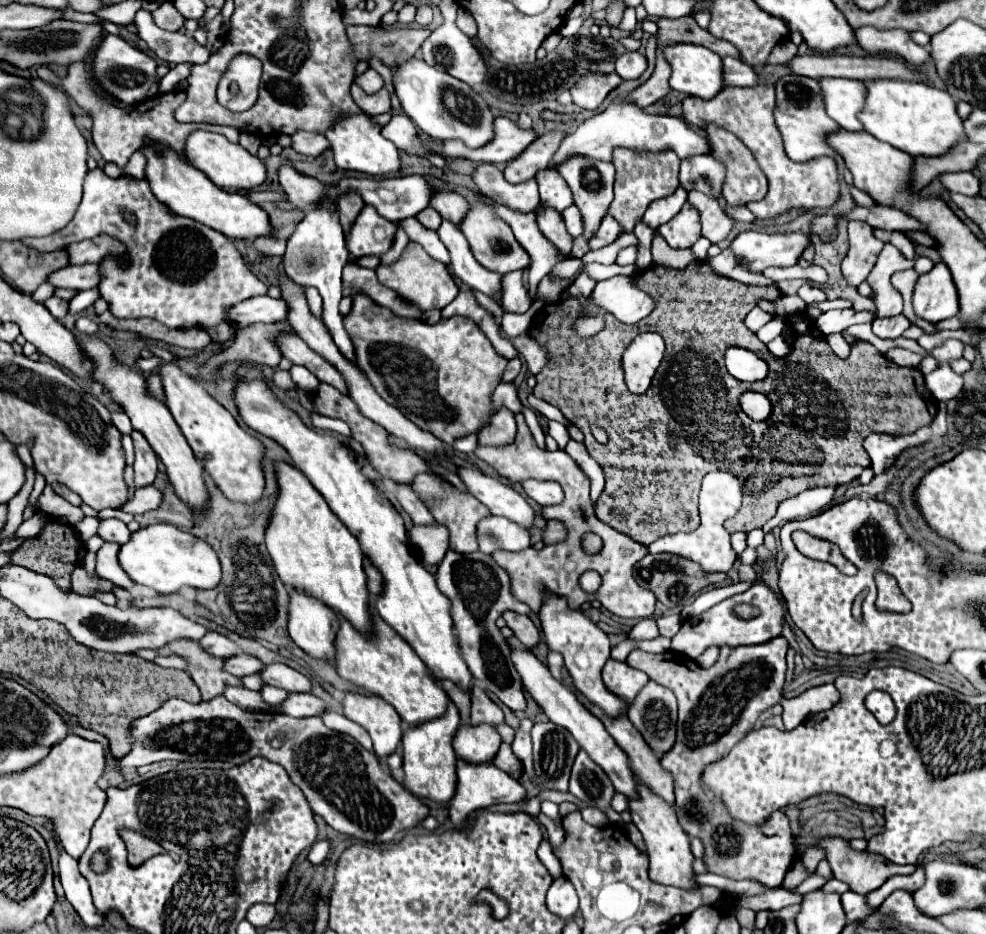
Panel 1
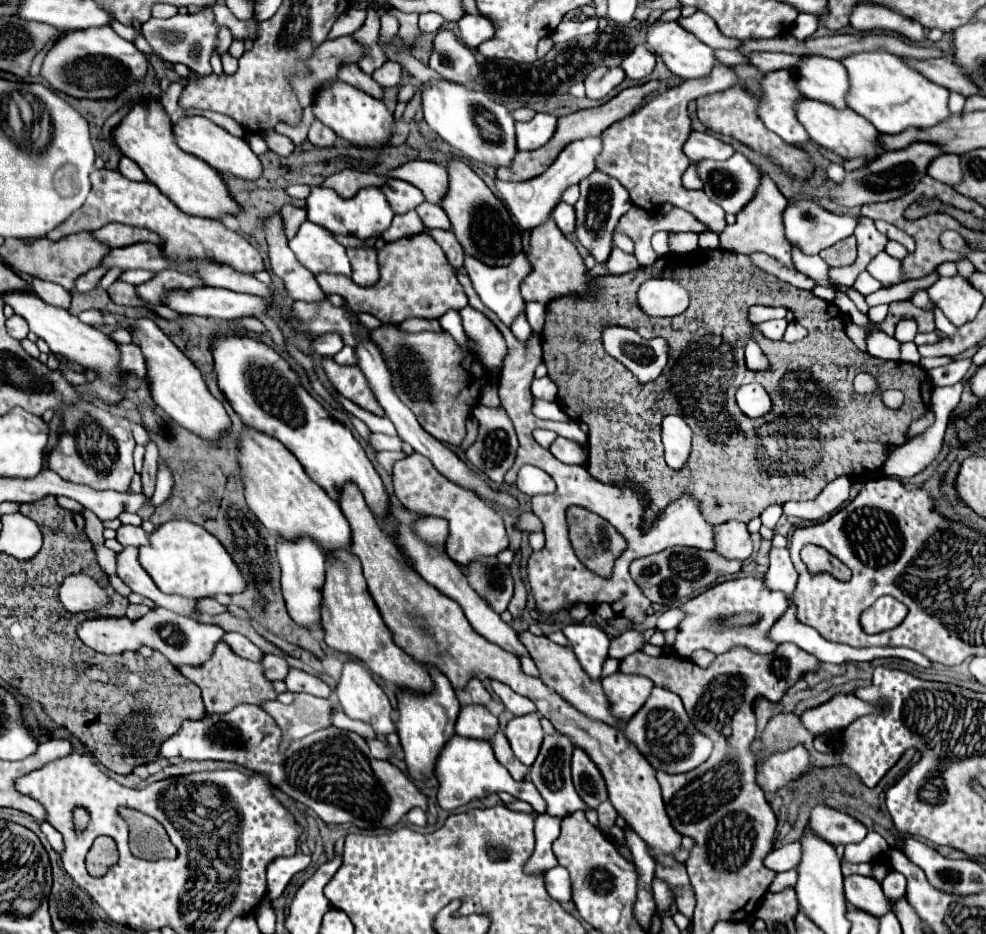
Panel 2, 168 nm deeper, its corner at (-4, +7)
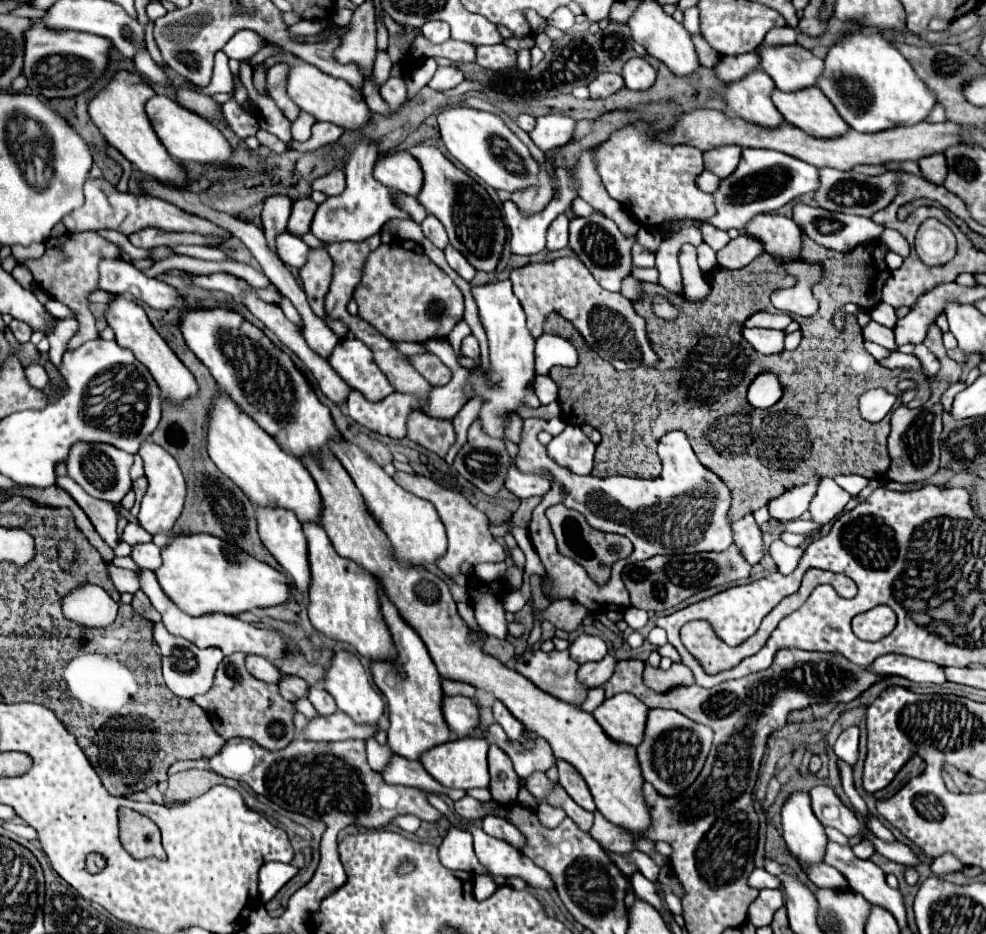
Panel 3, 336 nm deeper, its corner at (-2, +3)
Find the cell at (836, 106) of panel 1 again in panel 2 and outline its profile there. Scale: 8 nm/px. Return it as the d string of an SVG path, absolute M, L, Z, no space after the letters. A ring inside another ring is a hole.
M820 55L804 57L804 63L796 69L796 81L804 97L828 103L840 111L848 109L846 95L850 79L840 61Z

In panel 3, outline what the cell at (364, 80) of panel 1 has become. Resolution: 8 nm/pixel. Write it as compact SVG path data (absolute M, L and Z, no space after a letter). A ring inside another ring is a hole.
M390 77L382 87L380 87L382 99L390 105L392 111L400 111L404 103L408 103L408 89L402 77Z

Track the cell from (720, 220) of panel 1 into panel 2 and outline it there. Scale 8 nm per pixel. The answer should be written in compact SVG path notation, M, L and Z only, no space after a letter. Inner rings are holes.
M716 63L710 79L700 79L700 81L690 79L678 87L658 93L650 103L634 111L632 117L616 121L602 133L604 151L596 159L596 167L616 177L628 189L630 201L636 207L646 209L646 211L656 211L662 203L670 201L676 207L692 213L702 225L708 227L708 231L722 233L726 227L722 207L712 203L703 190L684 189L680 183L682 173L690 165L690 159L682 151L682 145L684 145L684 139L688 139L690 127L682 125L682 121L688 121L686 105L692 99L712 95L718 91L726 91L734 87L736 83L738 83L736 71L728 65Z

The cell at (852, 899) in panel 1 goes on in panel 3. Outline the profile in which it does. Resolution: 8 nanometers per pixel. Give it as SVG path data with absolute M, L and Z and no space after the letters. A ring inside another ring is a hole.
M816 863L816 865L806 867L804 875L816 887L828 887L828 889L846 889L848 887L844 875L826 863Z

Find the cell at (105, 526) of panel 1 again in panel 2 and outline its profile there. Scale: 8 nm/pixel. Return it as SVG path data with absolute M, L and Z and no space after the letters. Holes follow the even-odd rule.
M120 525L120 529L116 531L116 539L120 545L134 545L140 547L144 543L148 543L148 533L142 527L134 527L134 525Z

